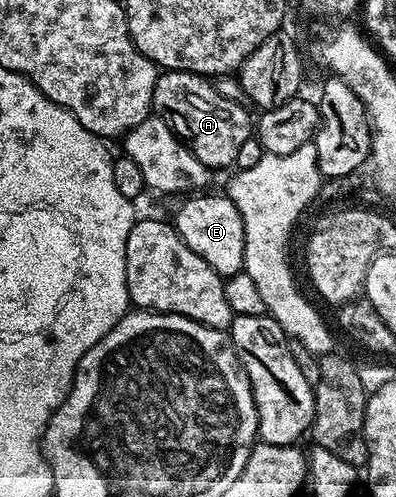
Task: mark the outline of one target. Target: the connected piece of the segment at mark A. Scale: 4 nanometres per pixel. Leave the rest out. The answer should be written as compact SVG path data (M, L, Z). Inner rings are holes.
M165 70L158 73L155 80L152 109L156 117L166 119L185 147L213 172L224 166L232 167L243 140L254 133L254 119L249 119L245 108L240 102L219 96L213 85L199 74L189 74L186 70Z

